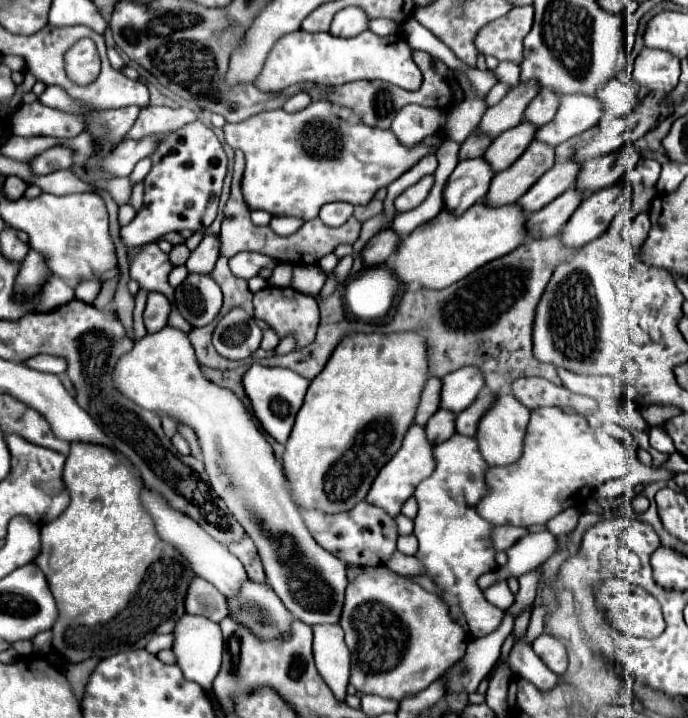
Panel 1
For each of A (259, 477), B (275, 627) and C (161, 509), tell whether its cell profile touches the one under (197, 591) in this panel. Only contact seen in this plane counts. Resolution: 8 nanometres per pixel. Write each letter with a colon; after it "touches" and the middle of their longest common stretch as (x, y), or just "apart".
A: apart
B: touches (228, 607)
C: touches (213, 585)

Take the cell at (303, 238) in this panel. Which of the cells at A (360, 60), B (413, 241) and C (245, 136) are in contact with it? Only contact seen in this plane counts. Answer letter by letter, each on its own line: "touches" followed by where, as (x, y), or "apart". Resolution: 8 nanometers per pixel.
A: apart
B: apart
C: touches (241, 176)

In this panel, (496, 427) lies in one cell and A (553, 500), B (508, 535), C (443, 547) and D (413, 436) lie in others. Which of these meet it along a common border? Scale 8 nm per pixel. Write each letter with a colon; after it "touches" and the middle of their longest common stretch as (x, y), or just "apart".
A: touches (522, 446)
B: apart
C: touches (481, 452)
D: apart

